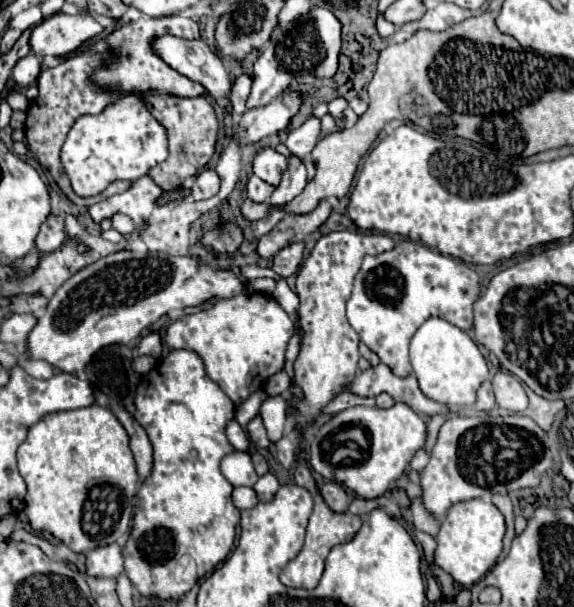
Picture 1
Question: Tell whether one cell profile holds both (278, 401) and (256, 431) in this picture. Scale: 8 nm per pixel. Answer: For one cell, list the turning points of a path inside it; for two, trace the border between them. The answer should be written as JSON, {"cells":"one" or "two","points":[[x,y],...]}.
{"cells":"two","points":[[259,415],[262,417],[262,422],[264,423],[264,428],[266,428],[267,430],[268,438],[270,439],[270,442],[273,444]]}

